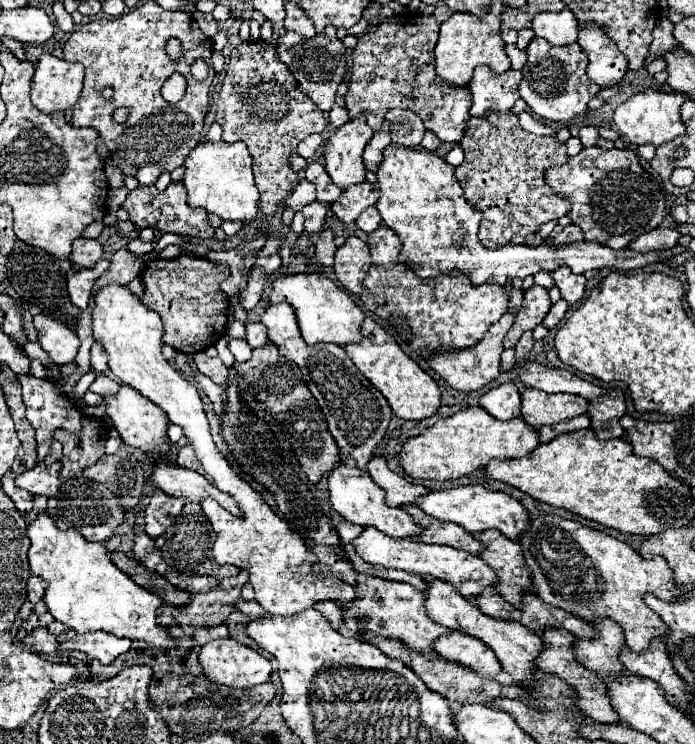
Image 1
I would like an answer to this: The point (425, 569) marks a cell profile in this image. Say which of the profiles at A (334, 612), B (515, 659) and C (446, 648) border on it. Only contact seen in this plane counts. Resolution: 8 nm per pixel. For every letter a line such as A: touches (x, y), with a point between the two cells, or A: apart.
A: apart
B: touches (451, 585)
C: apart

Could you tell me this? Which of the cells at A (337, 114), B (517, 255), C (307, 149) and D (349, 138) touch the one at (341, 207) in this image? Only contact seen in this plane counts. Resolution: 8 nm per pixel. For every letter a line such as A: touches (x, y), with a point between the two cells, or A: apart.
A: apart
B: touches (379, 192)
C: apart
D: touches (353, 185)

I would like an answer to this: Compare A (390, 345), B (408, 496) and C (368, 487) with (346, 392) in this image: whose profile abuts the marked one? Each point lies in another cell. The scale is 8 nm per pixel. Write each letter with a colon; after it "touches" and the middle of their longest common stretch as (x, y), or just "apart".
A: touches (368, 380)
B: touches (369, 461)
C: touches (358, 467)

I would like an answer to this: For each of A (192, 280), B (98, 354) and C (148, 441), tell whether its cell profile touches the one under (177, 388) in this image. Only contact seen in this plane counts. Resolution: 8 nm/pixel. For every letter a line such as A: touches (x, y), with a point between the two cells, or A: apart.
A: touches (159, 317)
B: touches (105, 351)
C: touches (149, 399)

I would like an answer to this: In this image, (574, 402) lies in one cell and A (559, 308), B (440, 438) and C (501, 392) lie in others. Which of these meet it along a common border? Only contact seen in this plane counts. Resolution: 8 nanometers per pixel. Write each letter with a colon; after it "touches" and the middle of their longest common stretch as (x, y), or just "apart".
A: apart
B: touches (528, 423)
C: touches (520, 405)

